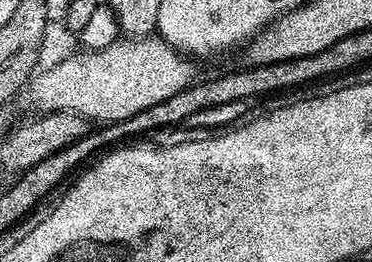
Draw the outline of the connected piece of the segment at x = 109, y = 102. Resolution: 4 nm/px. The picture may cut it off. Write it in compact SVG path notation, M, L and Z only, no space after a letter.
M156 34L136 38L119 38L111 46L96 50L74 51L65 61L59 62L45 71L38 71L32 77L33 95L41 104L48 105L53 113L72 111L74 116L84 116L86 121L116 122L126 120L167 98L179 94L184 88L194 83L193 68L182 53L177 52L166 40Z

